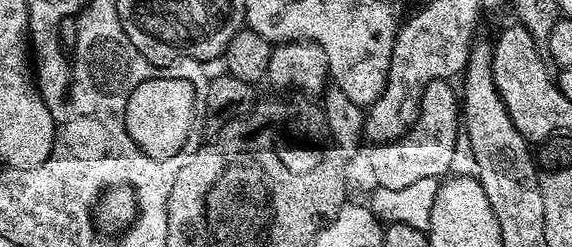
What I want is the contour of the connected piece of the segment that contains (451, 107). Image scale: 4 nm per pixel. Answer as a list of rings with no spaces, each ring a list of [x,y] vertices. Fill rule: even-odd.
[[[433,81],[422,96],[416,123],[397,141],[378,143],[370,153],[370,173],[380,189],[400,191],[420,179],[442,179],[451,172],[460,145],[460,97],[450,81]]]

